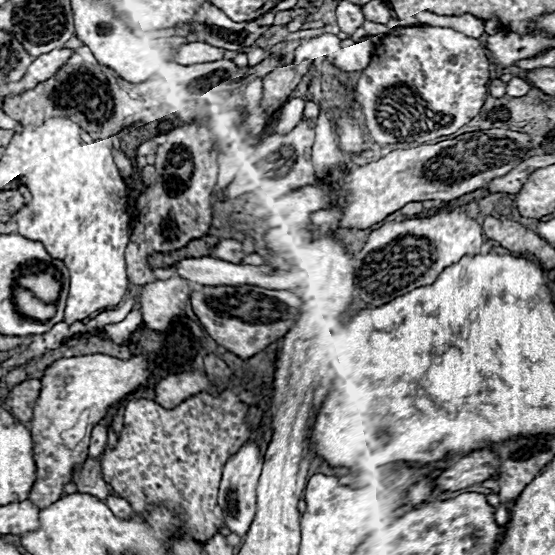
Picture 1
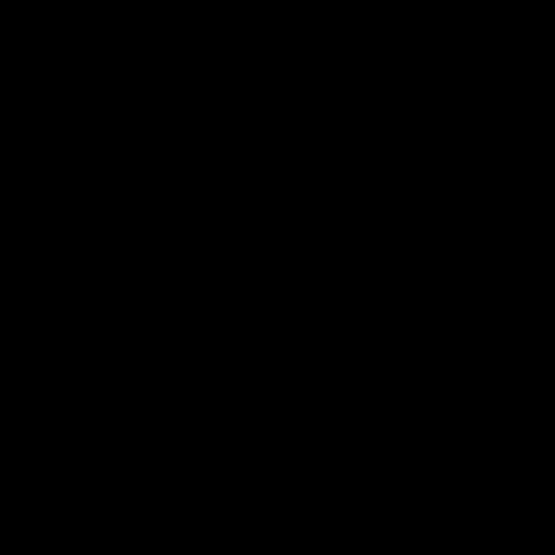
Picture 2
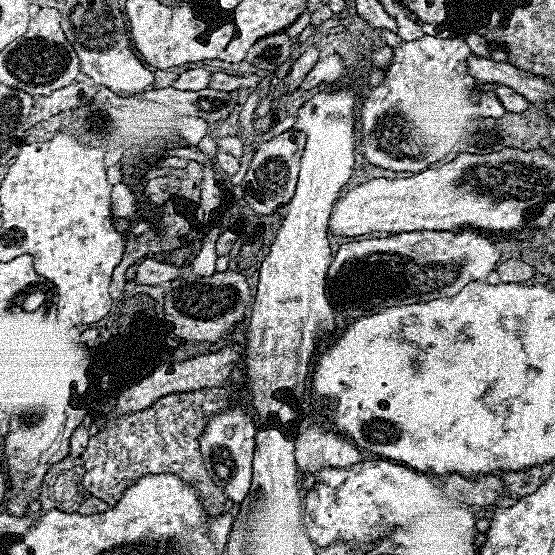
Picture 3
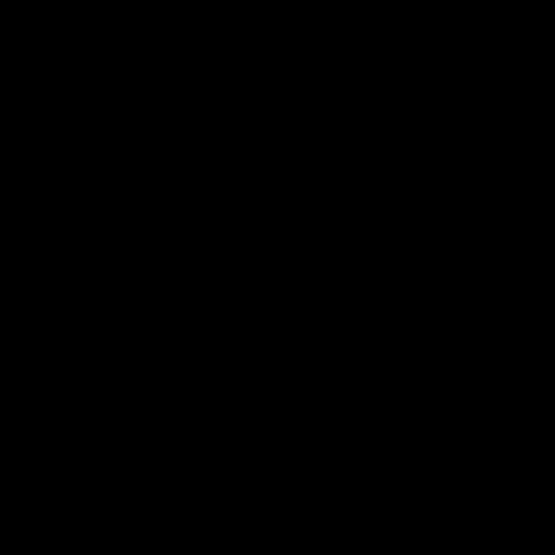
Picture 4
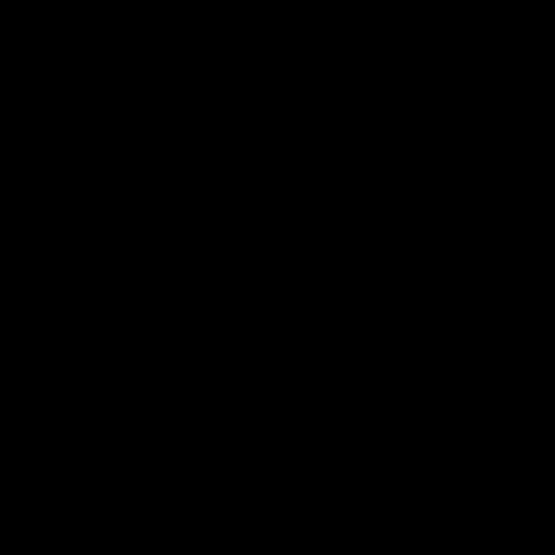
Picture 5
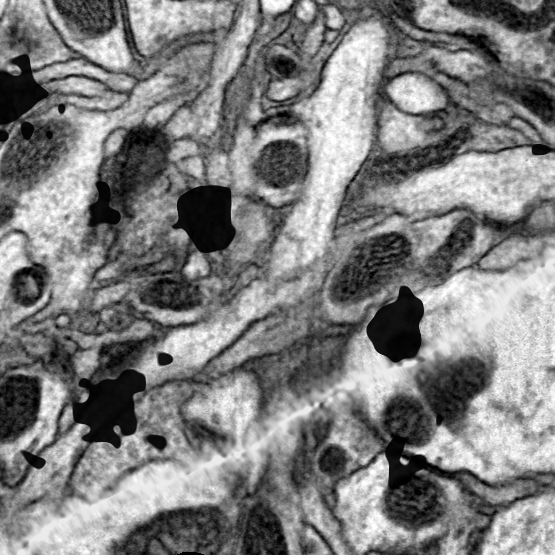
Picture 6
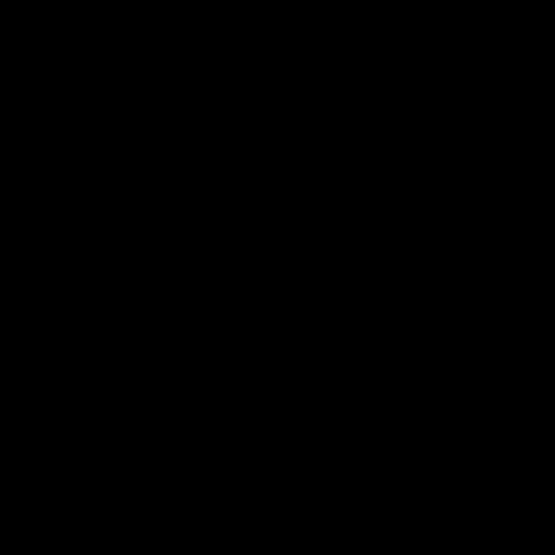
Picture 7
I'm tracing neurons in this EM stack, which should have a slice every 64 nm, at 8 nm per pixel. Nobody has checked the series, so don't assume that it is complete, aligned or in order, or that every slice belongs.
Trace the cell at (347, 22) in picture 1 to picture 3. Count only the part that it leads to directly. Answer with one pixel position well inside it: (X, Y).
(369, 7)

